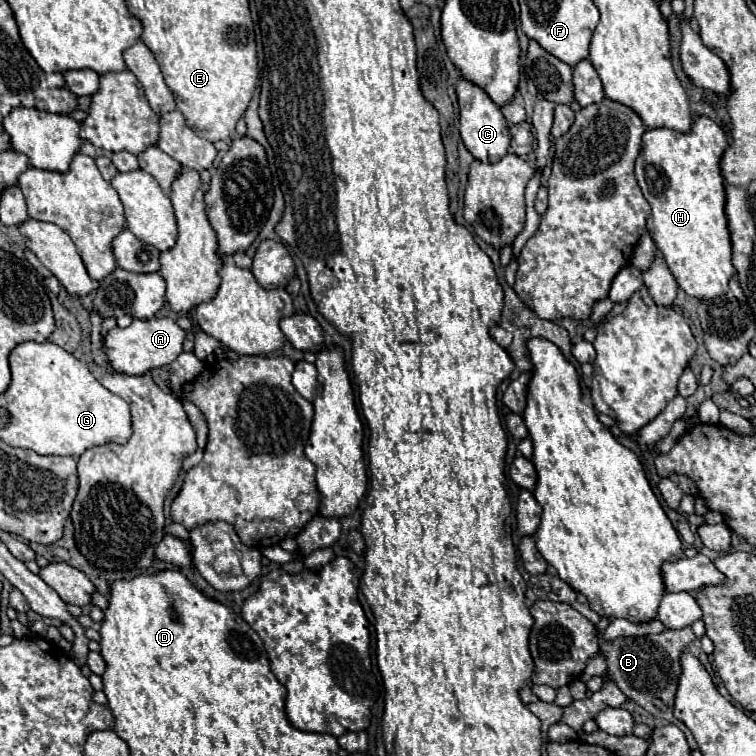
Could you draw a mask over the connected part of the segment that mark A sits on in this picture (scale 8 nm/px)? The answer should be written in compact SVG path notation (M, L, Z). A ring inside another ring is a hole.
M150 318L150 320L132 320L128 328L112 328L106 336L106 344L102 350L106 352L110 364L124 374L140 376L150 372L152 368L172 364L182 352L182 344L186 340L186 330L182 330L174 318Z

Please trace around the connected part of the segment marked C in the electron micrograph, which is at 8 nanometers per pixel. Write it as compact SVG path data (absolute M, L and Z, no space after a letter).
M460 78L456 92L458 92L458 104L460 104L460 136L464 146L480 162L486 162L486 164L498 162L502 156L508 154L508 148L510 148L510 130L508 130L506 118L502 116L500 108L490 100L490 96L476 84Z

